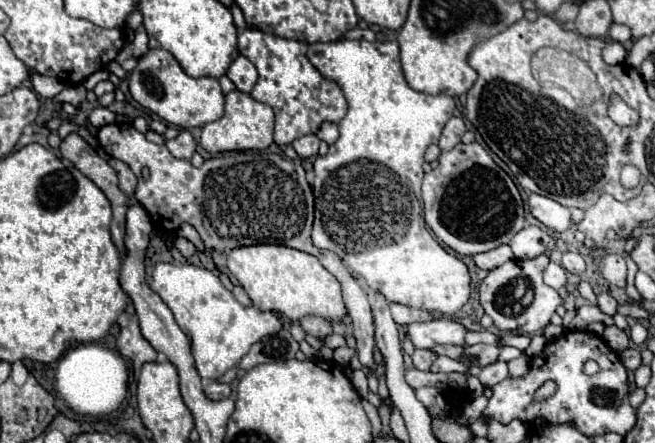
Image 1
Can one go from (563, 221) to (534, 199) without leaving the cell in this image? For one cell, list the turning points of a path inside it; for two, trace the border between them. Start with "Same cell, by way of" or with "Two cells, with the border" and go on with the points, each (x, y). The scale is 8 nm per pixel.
Same cell, by way of (549, 210)

